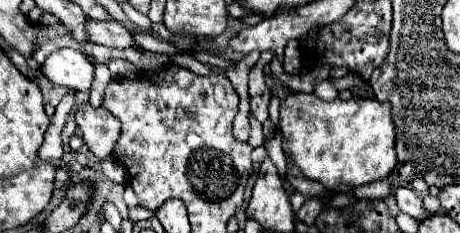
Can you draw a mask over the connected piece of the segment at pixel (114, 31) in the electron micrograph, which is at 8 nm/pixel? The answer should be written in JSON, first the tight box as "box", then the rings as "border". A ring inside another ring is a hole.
{"box":[86,19,136,47],"border":[[[88,19],[86,21],[86,35],[90,39],[90,43],[96,45],[106,45],[106,47],[132,47],[136,45],[132,35],[128,33],[128,29],[116,21],[106,21],[106,23],[98,23]]]}

